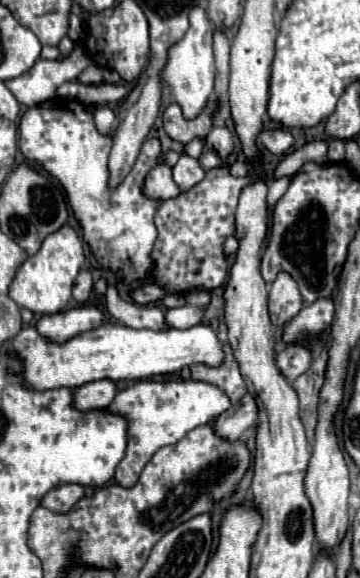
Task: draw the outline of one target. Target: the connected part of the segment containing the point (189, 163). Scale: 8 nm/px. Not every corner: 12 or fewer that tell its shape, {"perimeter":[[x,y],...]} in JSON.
{"perimeter":[[182,155],[174,167],[174,181],[188,191],[204,179],[200,163]]}

